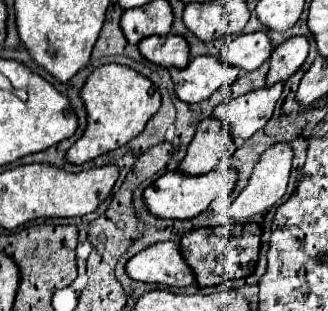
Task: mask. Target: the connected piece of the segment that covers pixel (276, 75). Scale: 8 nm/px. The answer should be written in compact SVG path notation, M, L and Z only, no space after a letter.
M302 35L288 37L284 43L274 47L270 55L270 71L266 83L274 85L278 81L286 81L300 69L306 55L308 55L308 39Z

